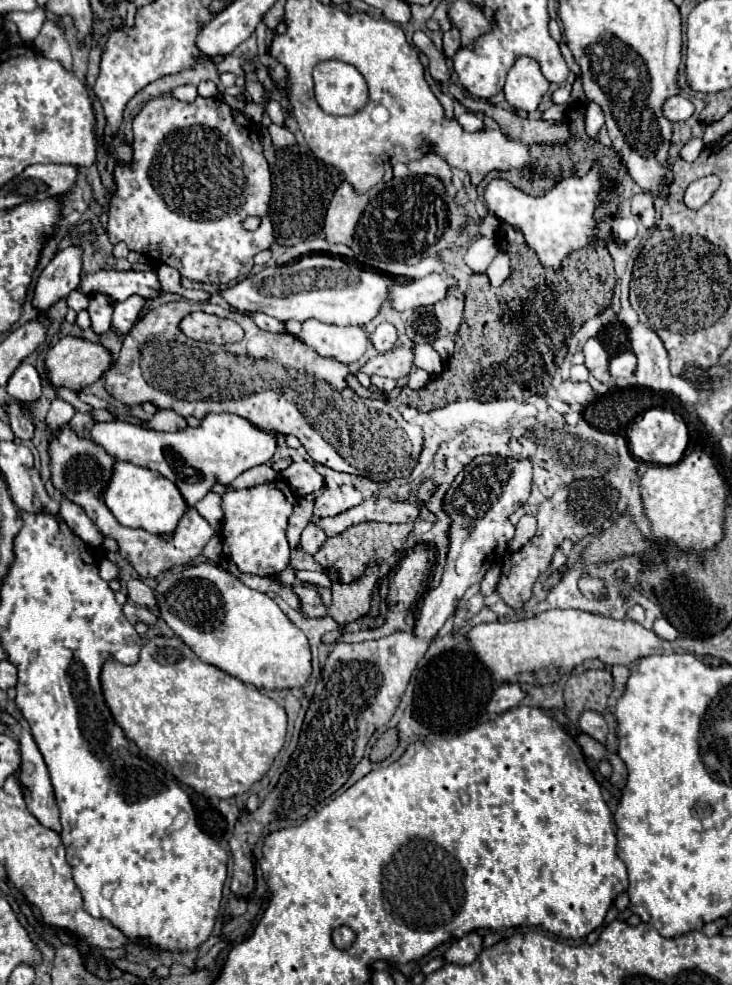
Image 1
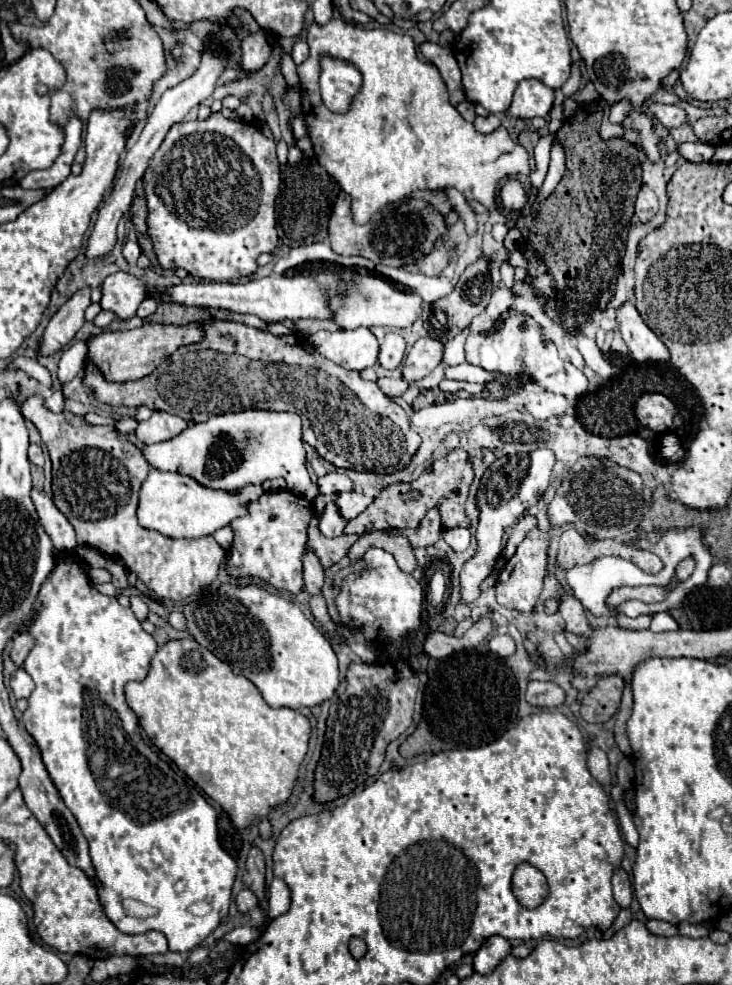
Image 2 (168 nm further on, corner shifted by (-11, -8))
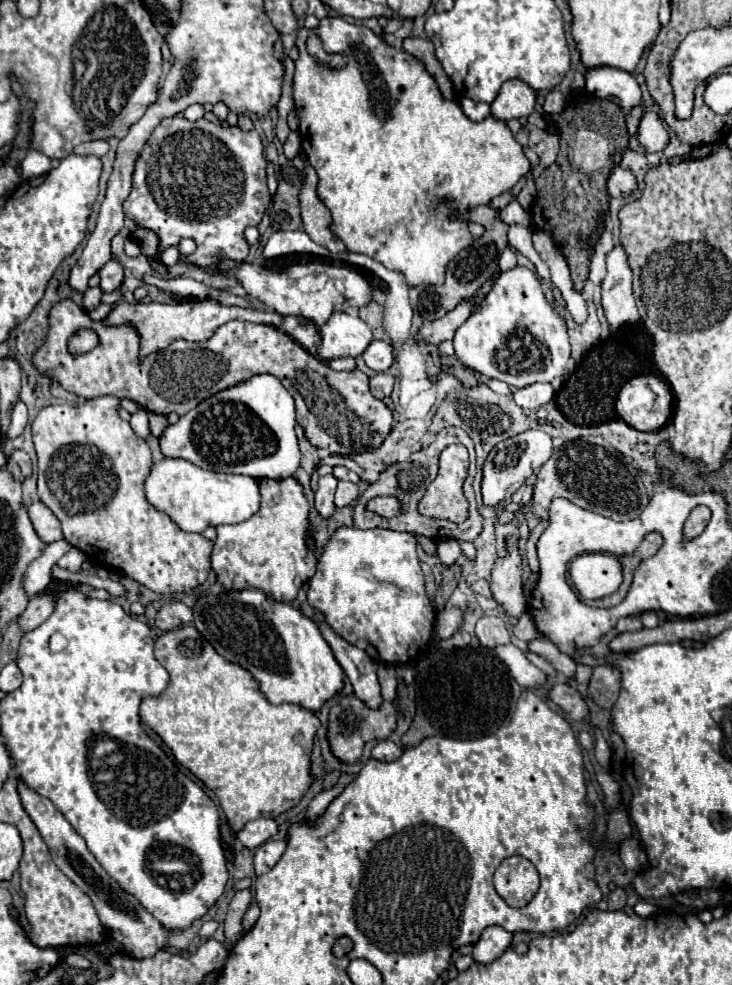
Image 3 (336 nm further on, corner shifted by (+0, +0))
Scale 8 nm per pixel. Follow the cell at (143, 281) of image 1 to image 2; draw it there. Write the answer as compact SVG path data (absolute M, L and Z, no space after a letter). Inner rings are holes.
M321 271L315 277L265 277L253 279L247 283L197 283L197 285L173 285L169 289L159 289L157 299L177 305L189 307L219 307L237 313L253 313L267 323L275 323L279 319L331 319L331 311L327 307L327 295L335 293L337 277L351 279L349 273L331 273Z

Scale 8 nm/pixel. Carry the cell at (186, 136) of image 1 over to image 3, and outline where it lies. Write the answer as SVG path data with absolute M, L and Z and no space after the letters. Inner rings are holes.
M184 115L164 119L146 141L132 175L132 191L124 201L124 213L134 223L152 229L158 235L158 255L168 247L178 247L184 239L196 243L192 255L180 255L182 261L196 267L210 267L224 259L242 263L248 257L248 243L244 229L258 225L270 205L270 193L266 185L266 159L264 145L256 129L244 131L238 125L220 125L206 121L188 121Z

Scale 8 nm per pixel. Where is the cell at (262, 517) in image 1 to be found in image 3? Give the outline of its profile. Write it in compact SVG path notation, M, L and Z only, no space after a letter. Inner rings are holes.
M262 479L260 481L260 509L246 521L236 525L218 525L218 539L214 541L212 551L212 571L216 573L218 581L226 589L246 589L256 587L268 593L276 601L294 601L298 595L298 589L304 581L308 581L316 573L316 555L306 545L306 527L308 527L308 501L302 493L302 487L296 479L284 479L284 481L272 481Z

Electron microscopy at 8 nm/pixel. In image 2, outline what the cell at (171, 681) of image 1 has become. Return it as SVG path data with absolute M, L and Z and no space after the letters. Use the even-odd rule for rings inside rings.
M193 637L167 641L157 649L145 681L127 683L125 695L153 745L157 745L187 777L217 801L229 813L237 829L247 829L253 821L267 817L271 809L291 797L301 761L309 749L309 719L289 707L269 707L261 697L261 691L247 677L235 675L227 663L217 659Z

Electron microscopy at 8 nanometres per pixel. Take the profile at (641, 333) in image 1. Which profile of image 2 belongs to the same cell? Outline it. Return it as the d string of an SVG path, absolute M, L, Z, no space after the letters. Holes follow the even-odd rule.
M625 301L617 309L617 323L625 345L635 361L669 361L669 351L663 341L643 323L633 301Z

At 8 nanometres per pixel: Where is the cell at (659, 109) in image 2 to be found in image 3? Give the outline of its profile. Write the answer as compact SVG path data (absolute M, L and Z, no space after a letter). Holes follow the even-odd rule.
M614 67L590 69L586 73L586 89L596 97L614 101L622 109L632 109L642 105L642 91L638 81L622 69Z

